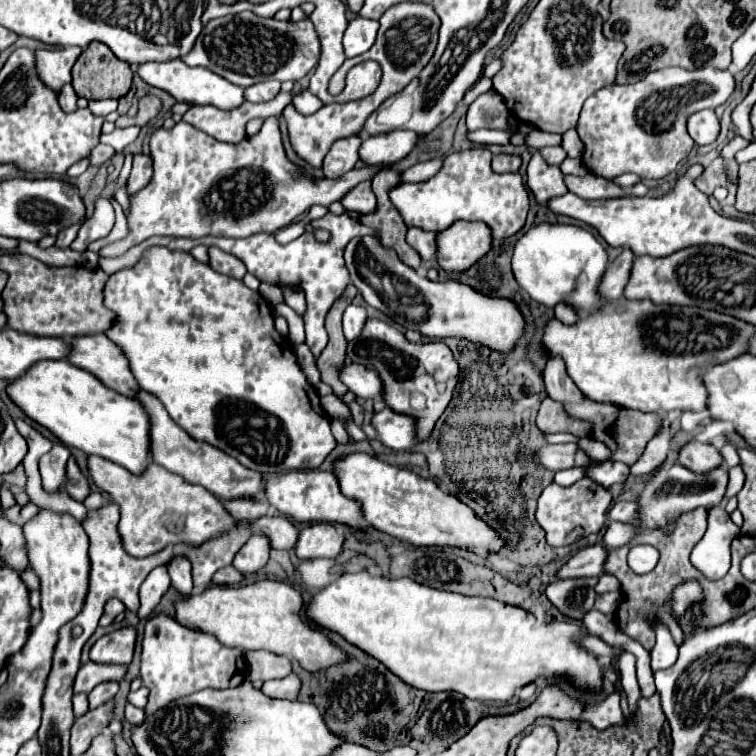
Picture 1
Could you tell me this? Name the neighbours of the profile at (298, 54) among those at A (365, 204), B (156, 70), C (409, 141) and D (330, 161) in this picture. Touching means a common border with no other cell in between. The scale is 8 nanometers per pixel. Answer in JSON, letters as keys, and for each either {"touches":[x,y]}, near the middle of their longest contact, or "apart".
{"A":"apart","B":{"touches":[213,72]},"C":"apart","D":"apart"}

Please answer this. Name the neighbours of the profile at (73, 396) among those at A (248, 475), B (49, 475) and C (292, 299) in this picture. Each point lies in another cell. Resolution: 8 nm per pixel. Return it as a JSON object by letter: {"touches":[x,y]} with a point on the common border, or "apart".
{"A":{"touches":[150,426]},"B":{"touches":[66,445]},"C":"apart"}

